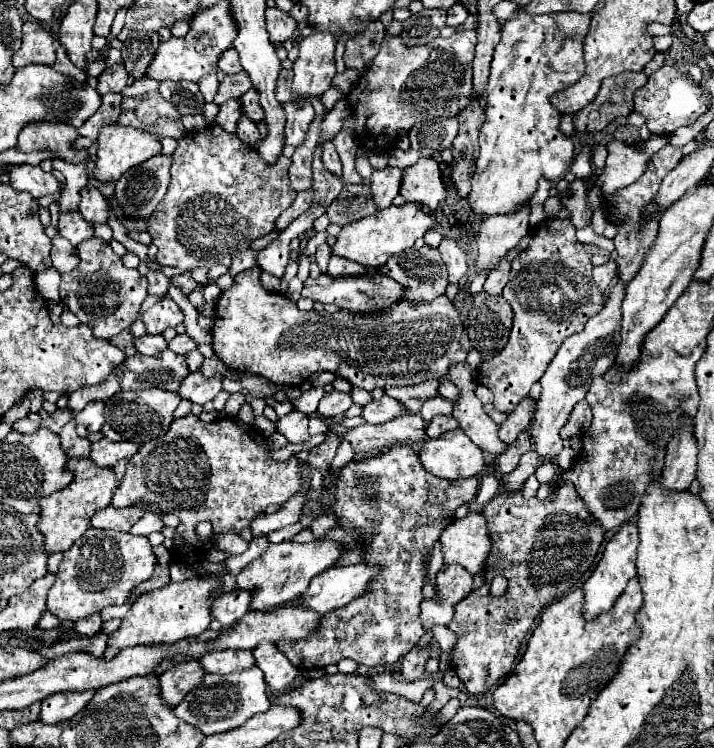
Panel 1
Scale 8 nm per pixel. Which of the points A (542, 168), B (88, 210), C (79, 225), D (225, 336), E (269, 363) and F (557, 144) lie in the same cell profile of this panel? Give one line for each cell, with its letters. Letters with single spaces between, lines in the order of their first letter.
A F
B
C
D E

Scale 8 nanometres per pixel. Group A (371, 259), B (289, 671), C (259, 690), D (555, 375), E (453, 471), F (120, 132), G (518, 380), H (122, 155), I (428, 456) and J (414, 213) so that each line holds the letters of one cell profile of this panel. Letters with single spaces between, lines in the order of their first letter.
A J
B
C
D
E I
F H
G

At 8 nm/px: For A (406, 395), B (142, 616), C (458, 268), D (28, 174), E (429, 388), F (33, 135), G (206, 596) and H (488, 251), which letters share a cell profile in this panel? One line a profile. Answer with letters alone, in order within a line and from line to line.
A E
B G
C
D
F
H

